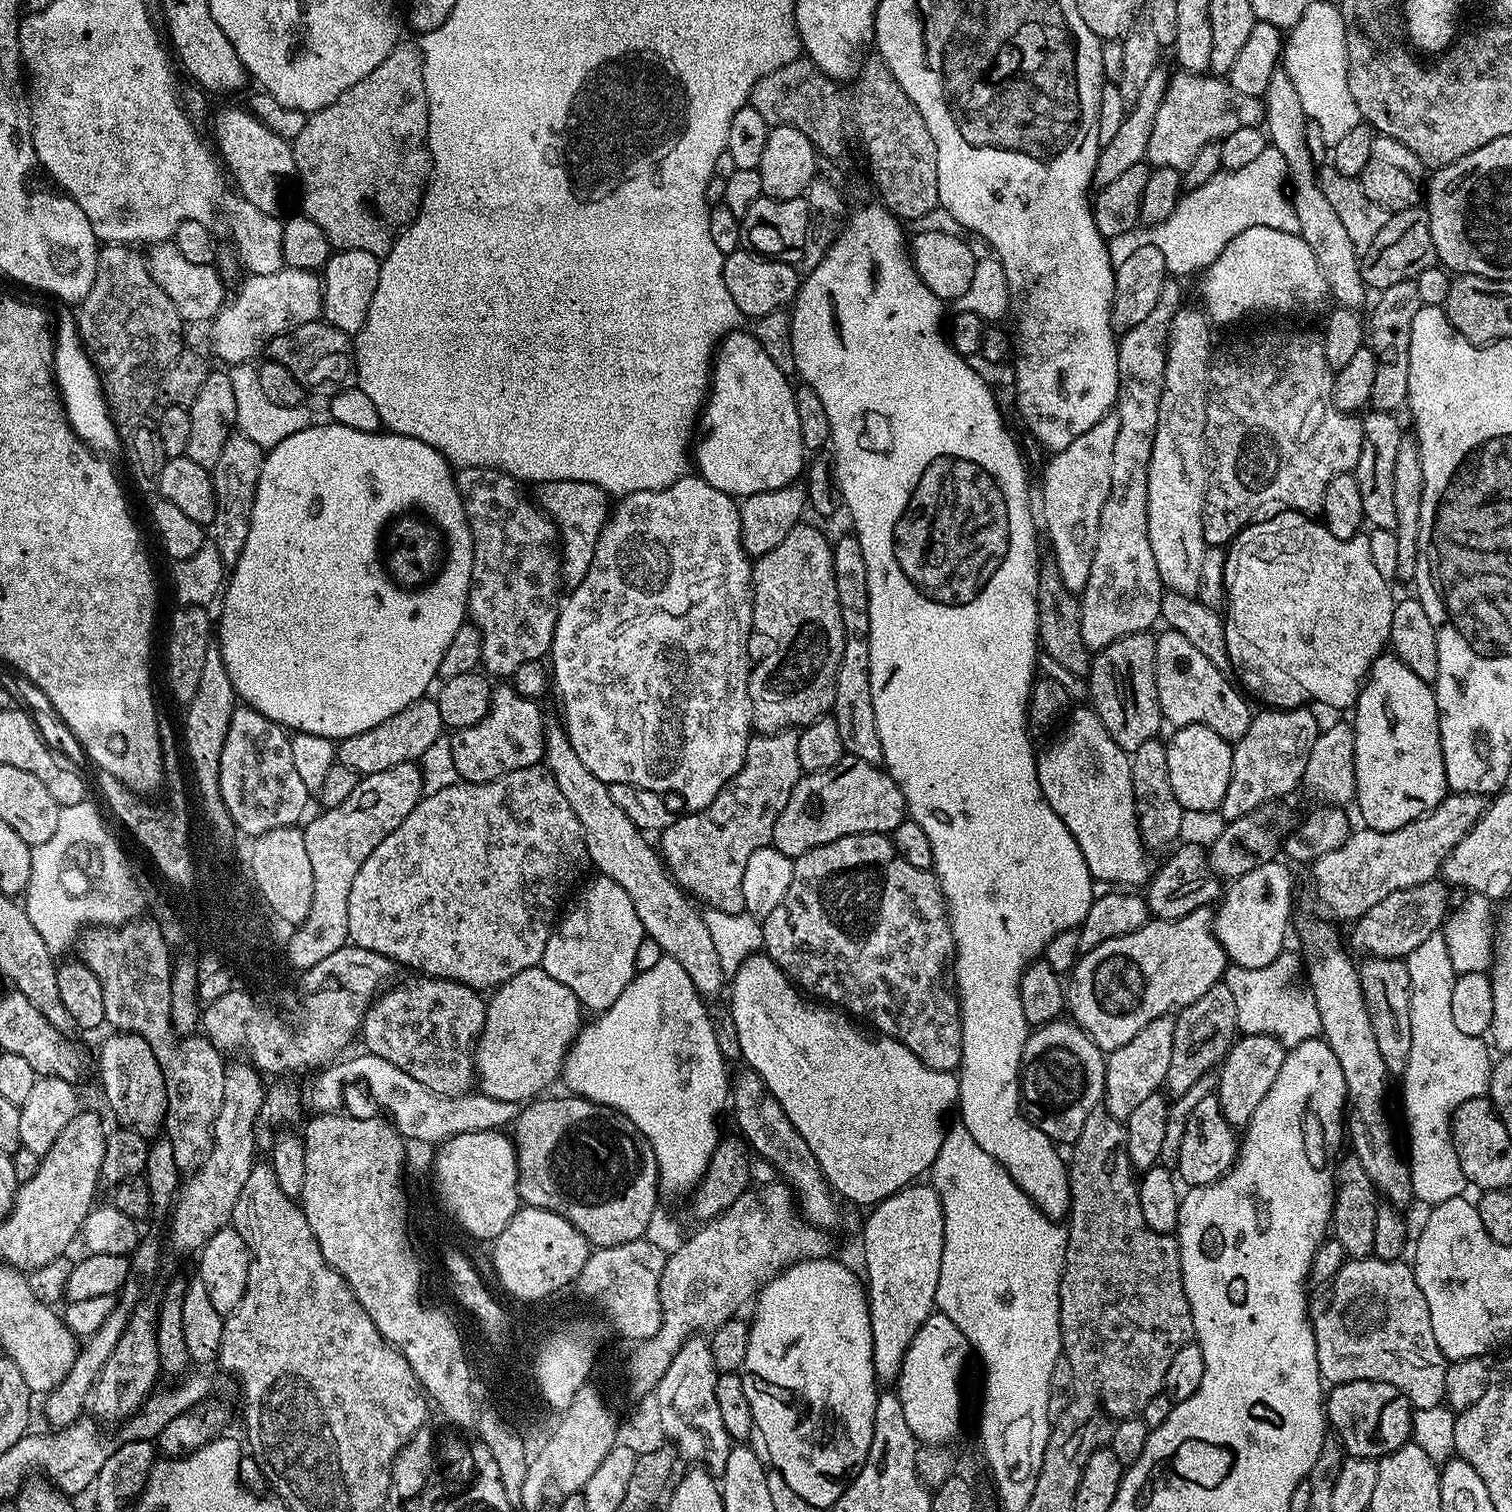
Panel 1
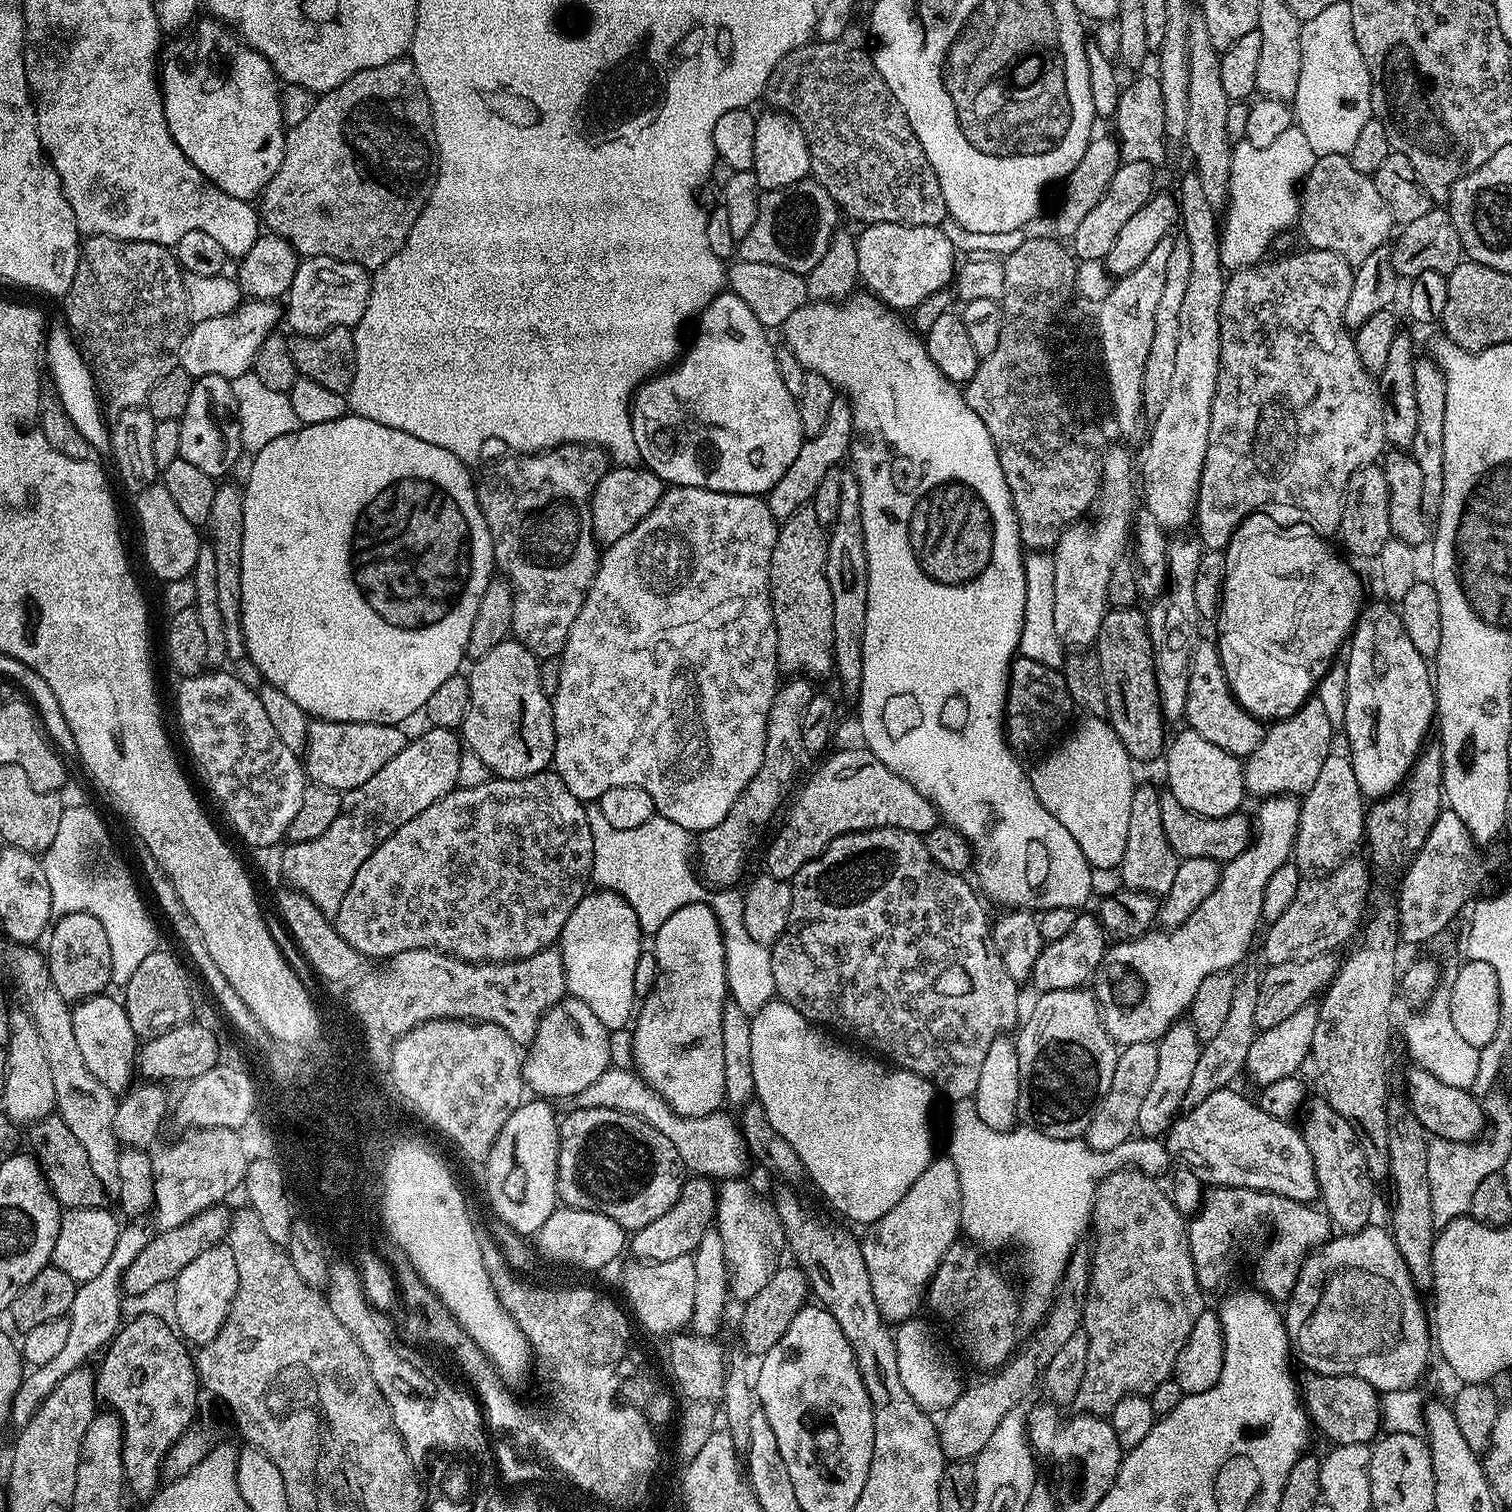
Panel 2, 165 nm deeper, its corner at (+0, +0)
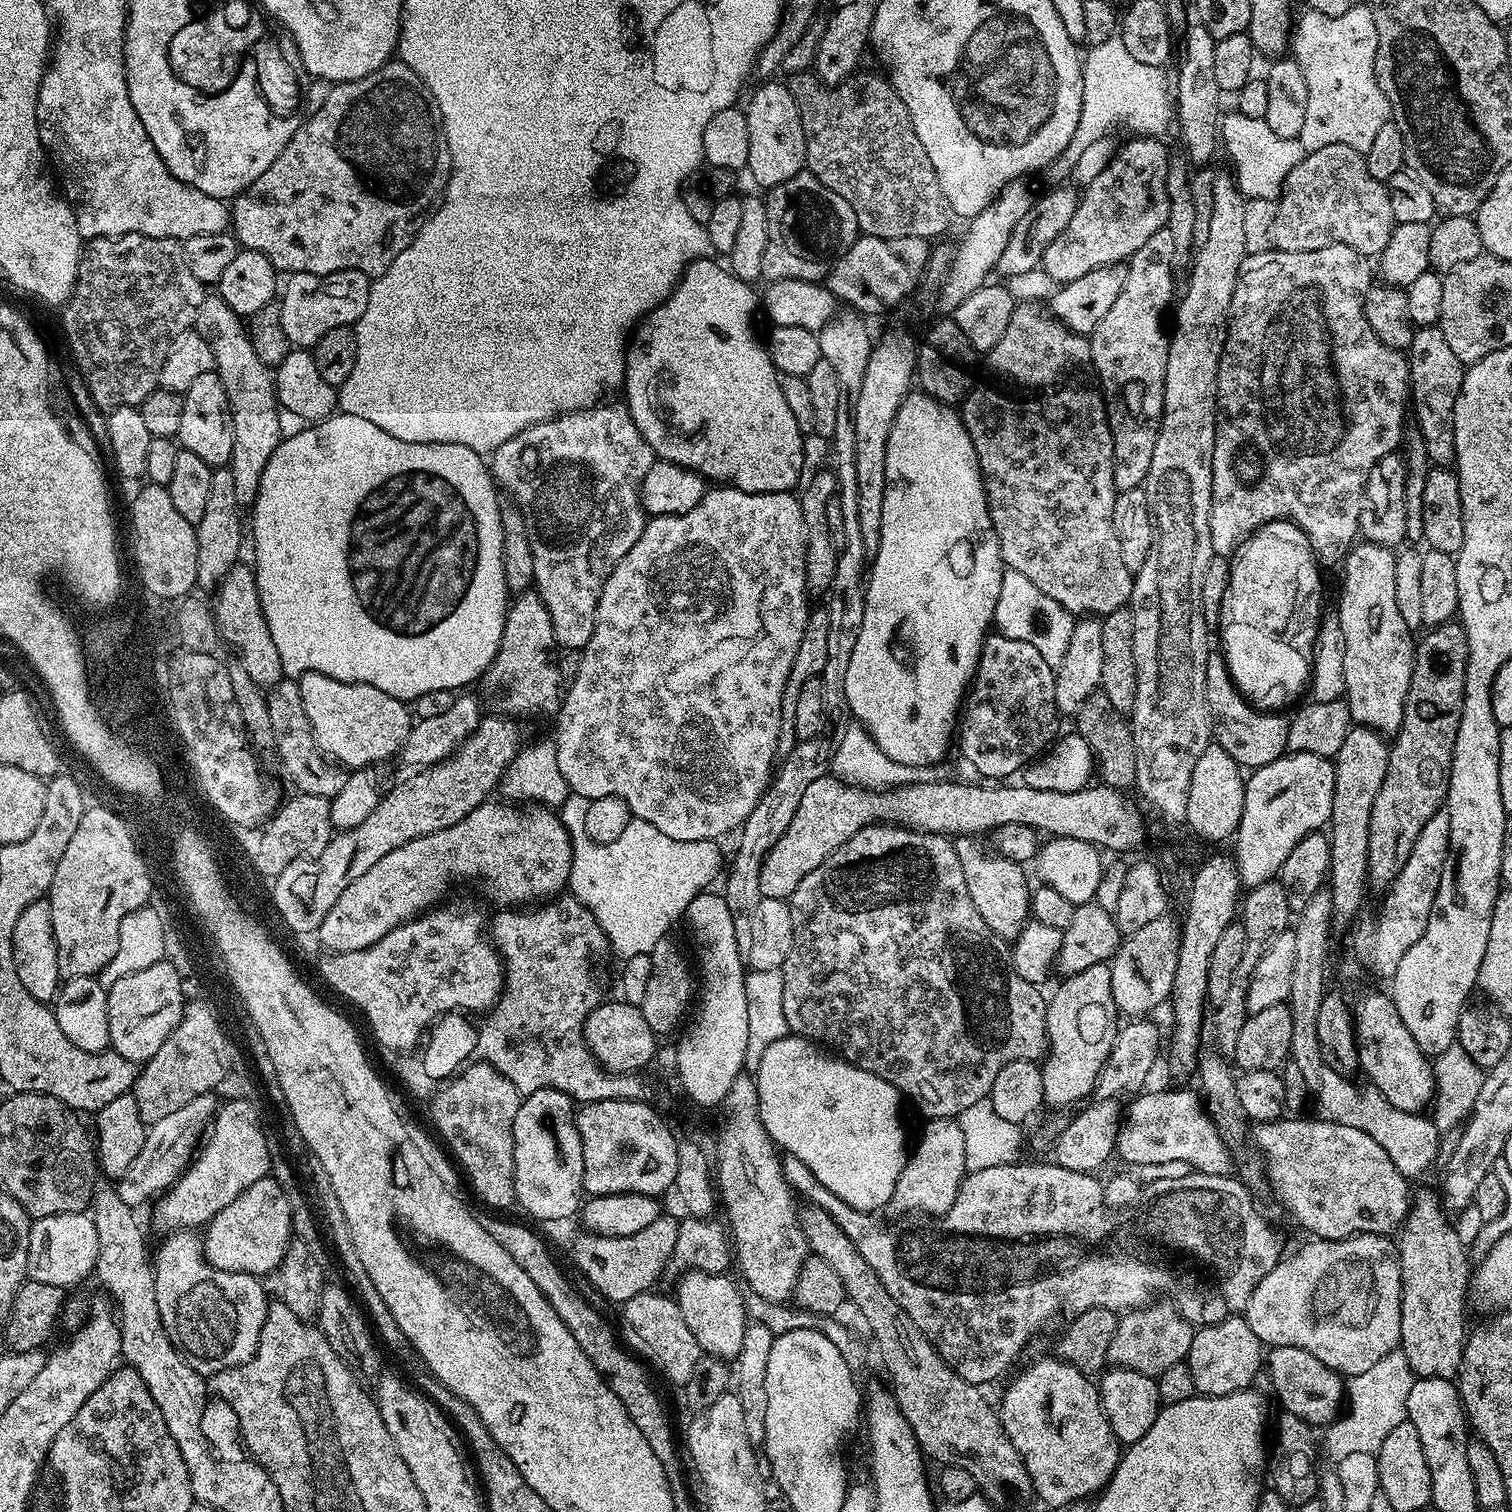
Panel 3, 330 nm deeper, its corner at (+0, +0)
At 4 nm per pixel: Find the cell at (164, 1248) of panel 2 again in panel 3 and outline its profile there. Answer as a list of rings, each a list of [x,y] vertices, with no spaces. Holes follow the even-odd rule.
[[[266,1175],[258,1182],[254,1182],[254,1186],[242,1190],[242,1194],[238,1194],[238,1198],[234,1198],[234,1202],[230,1202],[230,1206],[218,1210],[218,1214],[214,1214],[214,1218],[208,1221],[203,1232],[202,1255],[210,1266],[214,1266],[218,1270],[250,1274],[257,1278],[264,1278],[267,1272],[275,1273],[279,1269],[282,1258],[286,1254],[286,1246],[294,1236],[289,1203],[286,1202],[286,1196],[282,1192],[281,1186],[278,1186],[278,1182],[272,1179],[271,1175]]]

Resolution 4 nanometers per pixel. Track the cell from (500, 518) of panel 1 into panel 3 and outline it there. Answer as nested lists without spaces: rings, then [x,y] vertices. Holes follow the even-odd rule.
[[[601,402],[595,408],[583,408],[577,412],[562,412],[552,420],[543,420],[541,424],[530,426],[519,432],[514,438],[502,442],[502,446],[498,446],[490,454],[490,471],[493,481],[501,489],[504,487],[512,495],[509,496],[511,503],[517,504],[520,508],[524,525],[528,531],[530,550],[534,556],[534,574],[532,575],[534,591],[540,595],[550,614],[550,622],[554,626],[557,645],[564,650],[583,650],[586,642],[590,642],[590,634],[594,634],[596,625],[596,611],[598,610],[598,598],[602,594],[602,586],[614,570],[614,566],[618,566],[618,562],[622,562],[622,558],[628,553],[630,546],[634,546],[634,542],[638,542],[646,523],[646,513],[640,499],[640,483],[652,469],[654,457],[650,446],[642,438],[642,434],[638,434],[638,426],[634,426],[634,418],[629,414],[627,407],[623,403],[608,403]]]

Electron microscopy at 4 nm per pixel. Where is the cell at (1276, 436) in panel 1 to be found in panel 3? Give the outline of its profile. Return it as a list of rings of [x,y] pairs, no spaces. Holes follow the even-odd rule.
[[[1341,244],[1322,246],[1322,250],[1301,252],[1256,252],[1245,255],[1244,266],[1234,286],[1234,298],[1228,311],[1228,333],[1216,379],[1216,441],[1212,459],[1212,505],[1210,506],[1210,542],[1217,556],[1231,557],[1232,551],[1257,528],[1275,520],[1291,520],[1306,534],[1312,554],[1325,569],[1341,563],[1353,547],[1360,531],[1360,511],[1364,505],[1364,487],[1374,462],[1393,455],[1406,435],[1404,404],[1410,400],[1408,358],[1403,351],[1386,346],[1370,328],[1364,313],[1364,295],[1374,283],[1374,268],[1369,257]]]

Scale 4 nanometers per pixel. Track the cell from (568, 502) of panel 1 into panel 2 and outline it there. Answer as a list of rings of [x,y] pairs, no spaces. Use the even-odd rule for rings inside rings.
[[[612,466],[592,491],[592,532],[597,545],[618,542],[622,534],[630,534],[654,506],[664,497],[666,485],[650,469],[643,466]]]

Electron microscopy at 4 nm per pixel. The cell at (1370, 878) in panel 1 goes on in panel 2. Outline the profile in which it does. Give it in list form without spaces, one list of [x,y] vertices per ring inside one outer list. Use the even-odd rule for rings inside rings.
[[[1356,859],[1344,860],[1332,872],[1301,879],[1286,912],[1267,925],[1264,956],[1269,965],[1327,956],[1335,953],[1335,948],[1342,947],[1355,932],[1357,935],[1369,907],[1368,891],[1372,888],[1372,880],[1368,877],[1367,866]]]

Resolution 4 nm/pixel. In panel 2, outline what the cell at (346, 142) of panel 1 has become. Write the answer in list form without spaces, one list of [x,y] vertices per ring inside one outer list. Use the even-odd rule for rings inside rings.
[[[401,58],[394,62],[386,62],[386,66],[374,66],[370,70],[362,70],[354,74],[354,78],[346,78],[342,86],[323,93],[317,99],[314,110],[298,126],[288,128],[284,138],[284,157],[270,182],[258,197],[258,215],[263,227],[273,236],[280,236],[301,257],[325,256],[326,258],[338,258],[346,262],[361,264],[364,268],[375,270],[381,268],[386,261],[406,242],[418,214],[426,206],[426,202],[432,193],[432,187],[436,184],[436,135],[432,129],[432,111],[430,102],[426,98],[426,90],[416,73],[416,67],[411,59]]]

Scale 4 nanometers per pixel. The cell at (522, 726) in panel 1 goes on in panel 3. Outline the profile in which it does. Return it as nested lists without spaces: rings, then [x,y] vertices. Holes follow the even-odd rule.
[[[534,590],[521,592],[508,605],[508,613],[504,615],[504,629],[502,630],[502,642],[498,646],[498,654],[493,658],[491,666],[486,673],[486,680],[492,684],[504,684],[504,693],[500,696],[501,713],[512,718],[520,716],[536,716],[539,712],[557,711],[562,699],[562,687],[559,678],[559,666],[557,657],[552,651],[557,651],[558,645],[554,626],[550,622],[550,614],[542,602],[540,595]]]

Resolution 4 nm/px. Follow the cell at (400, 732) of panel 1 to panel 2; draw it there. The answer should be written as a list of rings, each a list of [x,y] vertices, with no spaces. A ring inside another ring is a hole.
[[[313,719],[308,726],[308,747],[302,753],[302,763],[307,779],[314,784],[321,784],[327,788],[334,788],[343,794],[351,788],[362,786],[390,762],[408,743],[409,737],[404,737],[405,729],[398,724],[375,724],[374,722],[334,722],[333,720]]]

